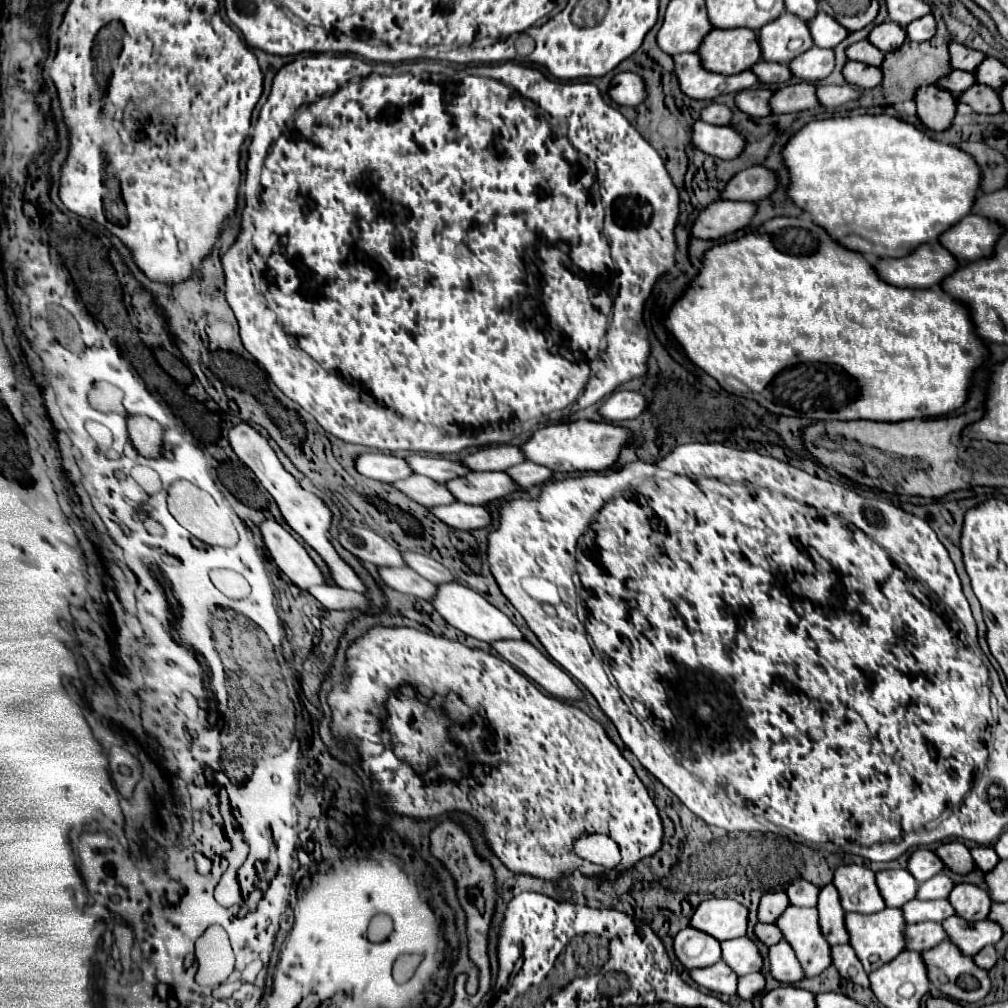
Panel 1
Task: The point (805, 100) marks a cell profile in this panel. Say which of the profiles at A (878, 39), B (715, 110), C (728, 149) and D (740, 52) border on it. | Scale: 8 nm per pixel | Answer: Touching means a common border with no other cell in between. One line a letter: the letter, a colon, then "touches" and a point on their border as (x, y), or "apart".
A: apart
B: apart
C: apart
D: apart

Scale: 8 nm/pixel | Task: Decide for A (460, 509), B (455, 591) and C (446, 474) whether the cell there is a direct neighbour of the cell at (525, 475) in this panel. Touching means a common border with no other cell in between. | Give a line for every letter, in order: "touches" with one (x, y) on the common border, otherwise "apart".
A: apart
B: apart
C: apart

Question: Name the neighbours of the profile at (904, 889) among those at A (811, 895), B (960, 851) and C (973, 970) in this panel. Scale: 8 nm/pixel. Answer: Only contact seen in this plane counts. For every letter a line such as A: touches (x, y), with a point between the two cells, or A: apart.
A: apart
B: apart
C: apart

